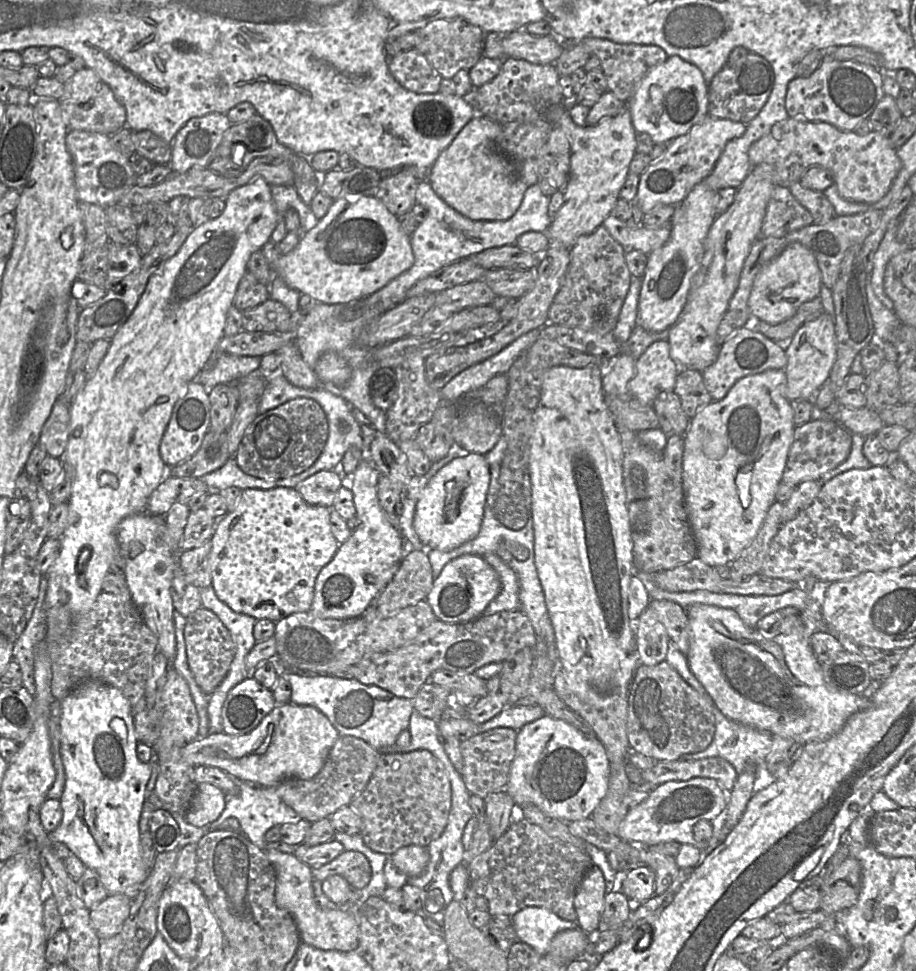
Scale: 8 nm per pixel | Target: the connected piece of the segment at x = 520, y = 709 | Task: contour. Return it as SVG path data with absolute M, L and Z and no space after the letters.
M508 705L498 715L480 724L480 732L486 732L498 727L512 728L518 731L524 725L544 715L546 715L544 710L539 706Z

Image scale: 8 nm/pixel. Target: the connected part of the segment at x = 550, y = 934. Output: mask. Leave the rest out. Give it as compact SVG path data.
M529 906L511 916L518 941L526 943L540 954L546 954L556 933L562 930L576 929L576 921L560 918L554 912Z

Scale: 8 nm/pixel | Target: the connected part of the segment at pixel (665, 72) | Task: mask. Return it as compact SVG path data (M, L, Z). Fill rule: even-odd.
M677 55L668 56L663 63L654 66L642 77L626 103L637 133L647 133L655 144L671 143L708 114L708 87L698 67Z

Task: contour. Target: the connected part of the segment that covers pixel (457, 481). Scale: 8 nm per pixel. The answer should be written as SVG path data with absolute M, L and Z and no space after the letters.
M463 453L443 466L423 489L416 503L413 526L426 550L449 551L479 534L490 484L483 454Z

